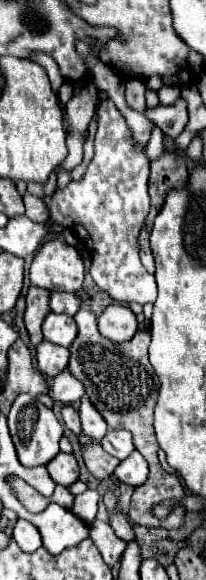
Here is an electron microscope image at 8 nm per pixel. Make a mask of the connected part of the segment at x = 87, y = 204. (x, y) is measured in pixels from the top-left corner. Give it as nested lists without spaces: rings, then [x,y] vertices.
[[[111,99],[99,103],[99,127],[95,135],[95,155],[81,181],[71,181],[53,197],[44,197],[51,211],[51,223],[71,227],[79,241],[87,241],[91,255],[91,277],[99,289],[107,291],[121,303],[137,301],[141,305],[157,299],[157,283],[139,261],[139,231],[149,213],[149,157],[145,147],[137,147],[127,127],[125,117],[119,113]]]

